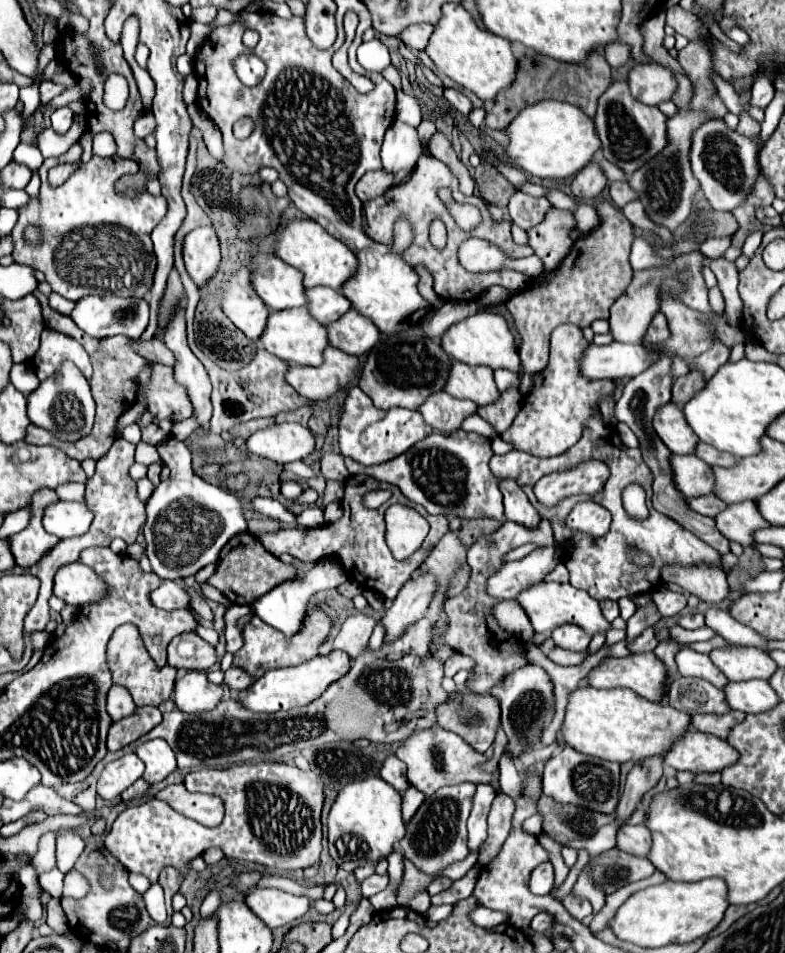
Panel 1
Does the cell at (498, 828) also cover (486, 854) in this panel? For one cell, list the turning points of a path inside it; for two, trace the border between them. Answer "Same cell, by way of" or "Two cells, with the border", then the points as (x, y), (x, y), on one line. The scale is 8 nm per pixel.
Same cell, by way of (496, 841)

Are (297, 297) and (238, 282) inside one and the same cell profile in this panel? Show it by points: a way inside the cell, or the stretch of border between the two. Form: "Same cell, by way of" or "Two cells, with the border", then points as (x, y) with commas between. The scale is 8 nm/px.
Two cells, with the border (247, 267), (250, 270), (250, 280), (256, 294), (259, 294), (259, 297), (267, 304), (270, 312)

